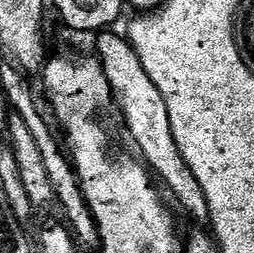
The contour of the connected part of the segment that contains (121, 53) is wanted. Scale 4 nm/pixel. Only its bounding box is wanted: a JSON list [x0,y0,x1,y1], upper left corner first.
[95,30,210,227]

